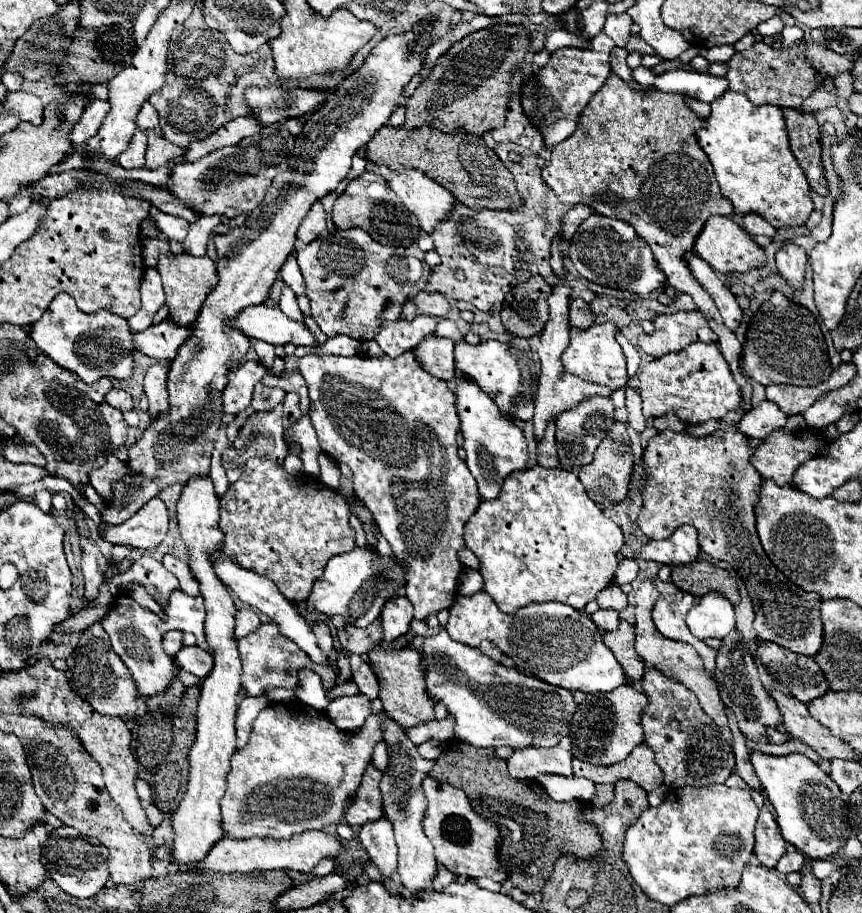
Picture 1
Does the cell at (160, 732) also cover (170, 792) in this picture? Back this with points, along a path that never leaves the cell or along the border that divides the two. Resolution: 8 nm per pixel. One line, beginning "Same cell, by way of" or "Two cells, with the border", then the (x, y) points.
Same cell, by way of (161, 759)

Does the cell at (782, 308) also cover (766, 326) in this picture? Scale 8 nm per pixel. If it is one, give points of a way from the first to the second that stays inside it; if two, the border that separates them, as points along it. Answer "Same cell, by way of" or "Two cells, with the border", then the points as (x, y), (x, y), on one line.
Same cell, by way of (771, 316)

